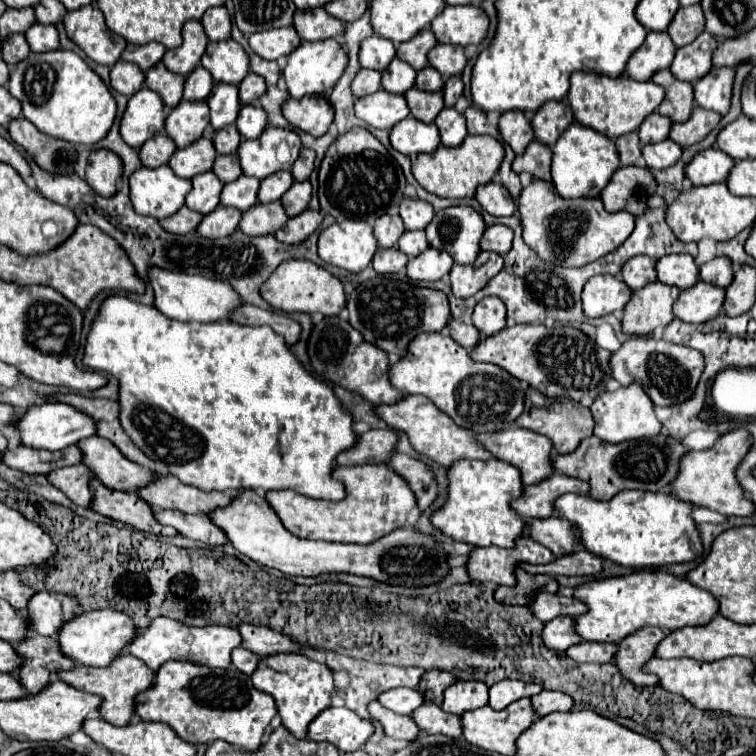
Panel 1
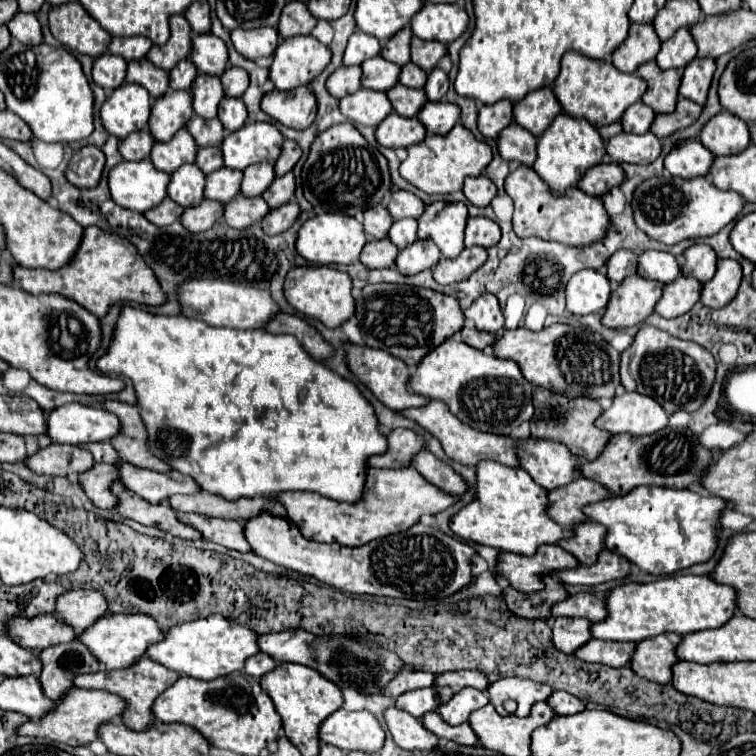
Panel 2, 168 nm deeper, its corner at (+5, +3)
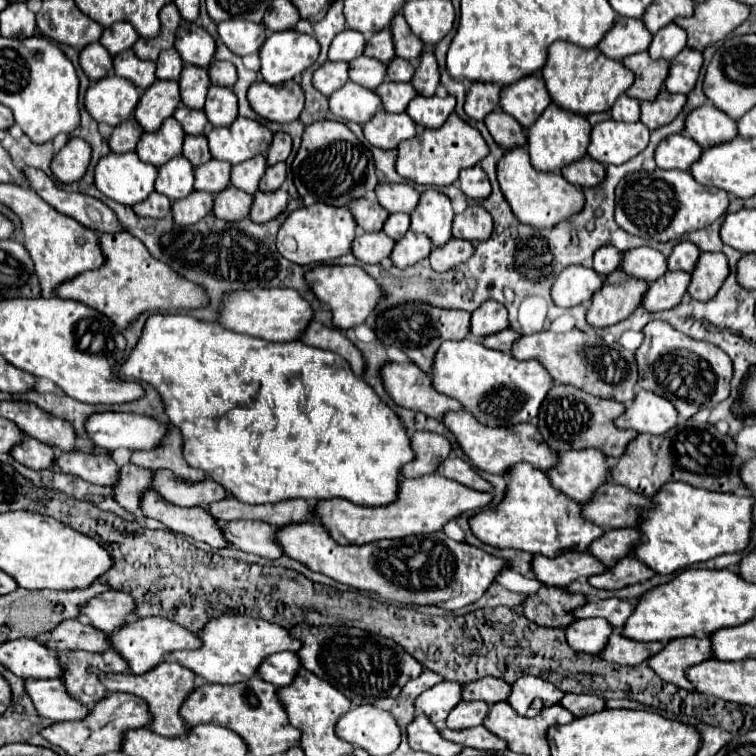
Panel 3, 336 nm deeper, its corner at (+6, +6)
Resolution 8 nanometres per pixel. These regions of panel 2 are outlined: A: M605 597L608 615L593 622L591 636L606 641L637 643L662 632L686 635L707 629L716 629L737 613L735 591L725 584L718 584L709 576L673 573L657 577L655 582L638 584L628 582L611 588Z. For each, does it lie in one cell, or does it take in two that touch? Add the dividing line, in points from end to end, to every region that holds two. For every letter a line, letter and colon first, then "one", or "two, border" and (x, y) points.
A: one

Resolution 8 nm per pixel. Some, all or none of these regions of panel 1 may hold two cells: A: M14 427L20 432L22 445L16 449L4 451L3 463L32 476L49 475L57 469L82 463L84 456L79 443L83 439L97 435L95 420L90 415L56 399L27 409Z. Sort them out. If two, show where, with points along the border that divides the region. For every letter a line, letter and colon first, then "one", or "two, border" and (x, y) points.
A: two, border (78, 444), (70, 444), (58, 450), (47, 450), (22, 445)

